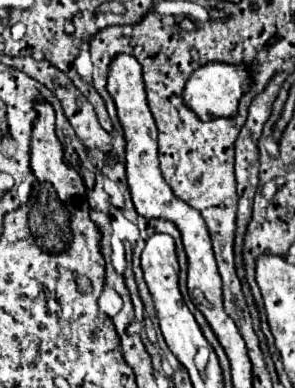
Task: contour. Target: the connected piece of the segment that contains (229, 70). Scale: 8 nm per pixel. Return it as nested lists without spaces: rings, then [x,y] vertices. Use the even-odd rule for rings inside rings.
[[[209,62],[199,66],[185,84],[183,104],[197,114],[199,120],[215,120],[215,118],[231,118],[237,114],[237,106],[241,96],[251,88],[251,72],[245,64],[225,64],[225,62]]]

